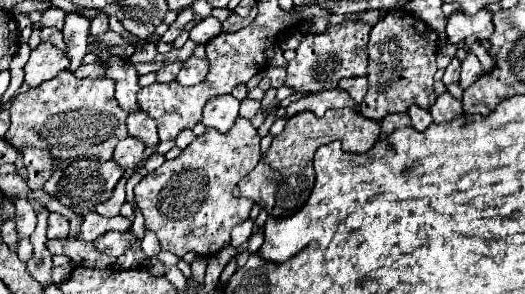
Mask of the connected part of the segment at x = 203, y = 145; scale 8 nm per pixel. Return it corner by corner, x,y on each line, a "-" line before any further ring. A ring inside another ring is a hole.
237,118
233,128
229,132
219,132
215,128
207,128
205,134
197,136
175,160
167,160
161,168
147,174
137,186
135,186
135,202
141,208
141,214
145,216
145,226
153,230
159,238
161,250
169,250
183,258
187,252
197,252
203,256
213,256
223,248
231,246
231,228
241,224
249,218
249,210
253,206
251,200
243,200
233,196
233,188
237,182
255,168
255,164
261,158
259,150
261,136
251,126
247,118

